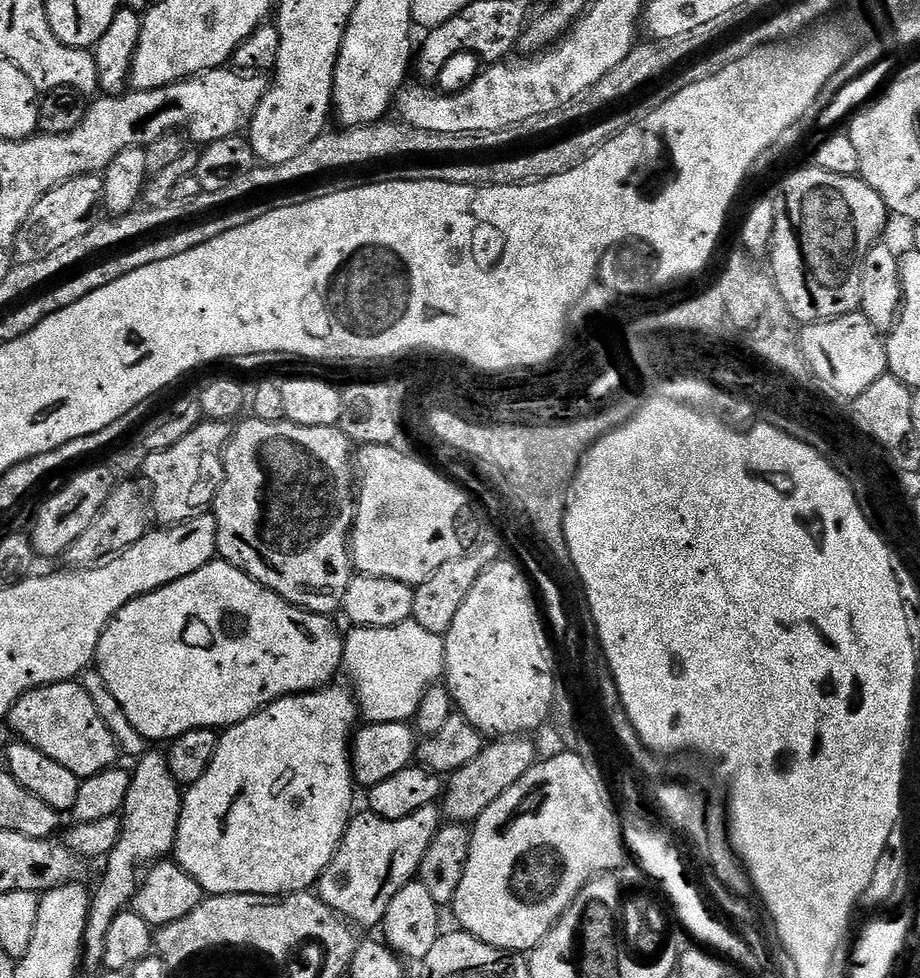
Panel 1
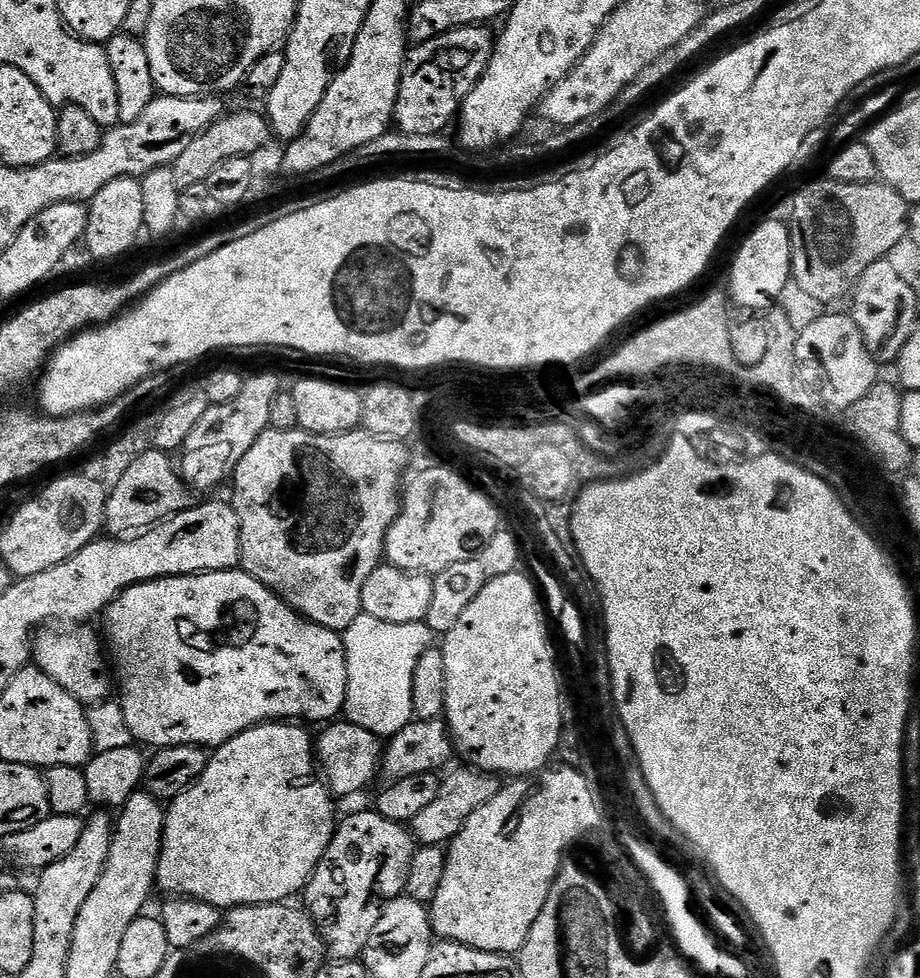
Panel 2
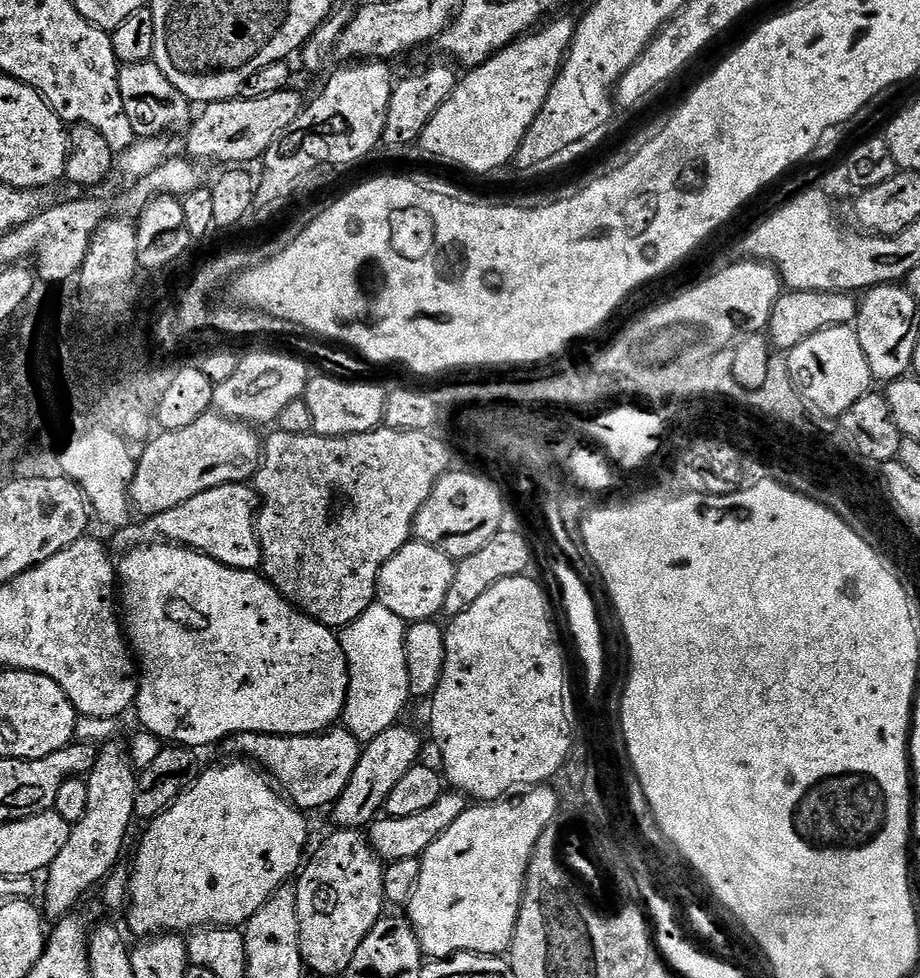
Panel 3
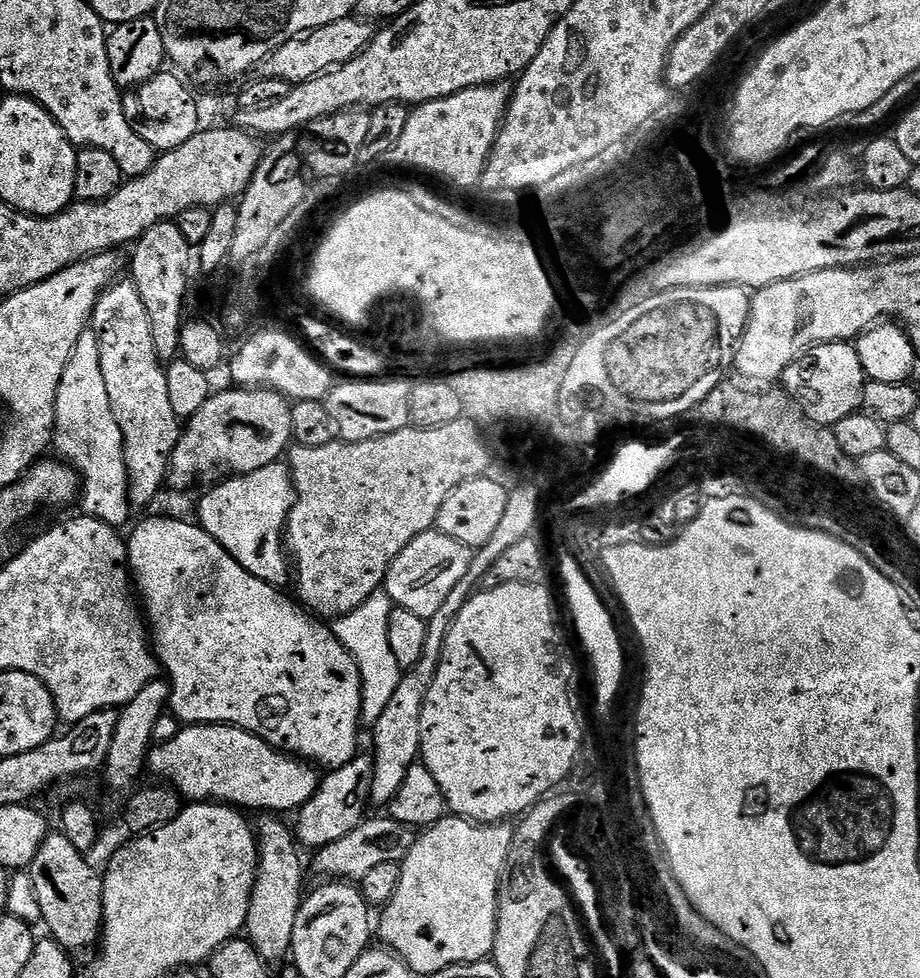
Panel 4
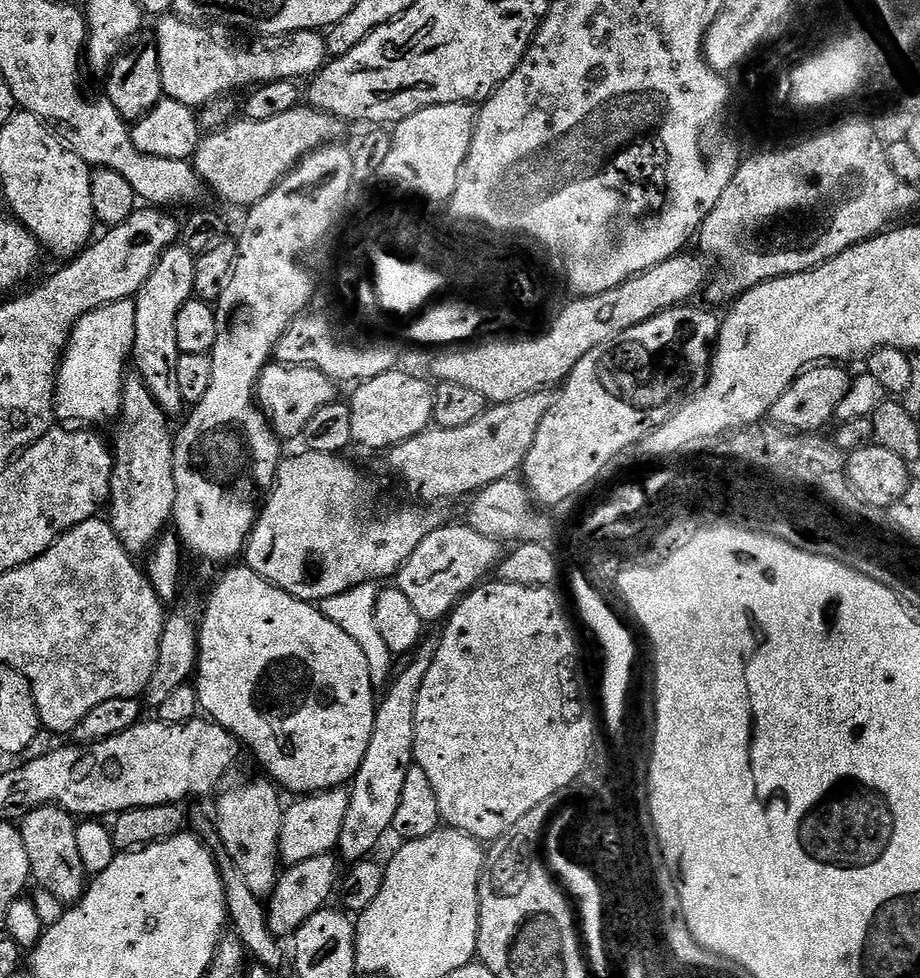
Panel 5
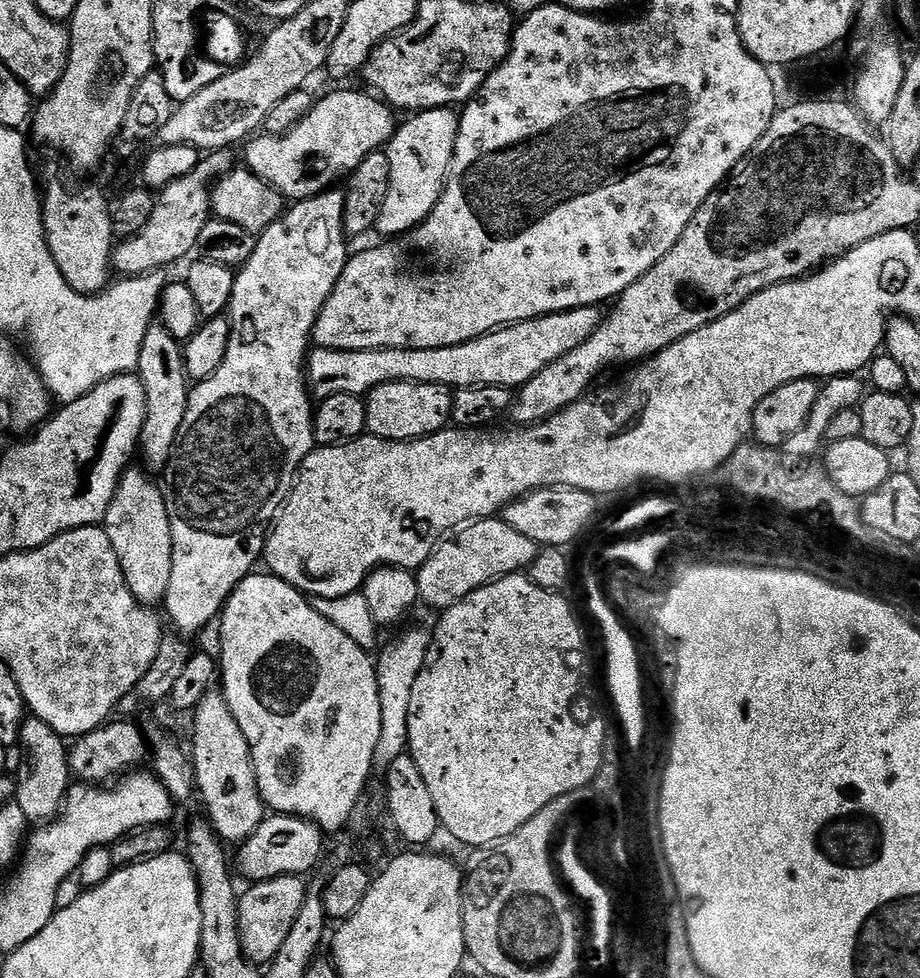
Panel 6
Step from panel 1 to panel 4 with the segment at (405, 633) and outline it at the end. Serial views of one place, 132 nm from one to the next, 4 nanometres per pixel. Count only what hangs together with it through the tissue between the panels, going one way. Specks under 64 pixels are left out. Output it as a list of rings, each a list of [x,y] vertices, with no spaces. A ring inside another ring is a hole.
[[[381,590],[370,594],[362,606],[350,610],[350,614],[335,617],[330,627],[333,634],[342,642],[342,646],[354,658],[360,671],[362,682],[362,702],[360,718],[365,725],[373,726],[382,715],[382,710],[389,705],[394,690],[398,689],[402,669],[394,659],[394,650],[390,650],[390,614],[394,605],[387,591]]]

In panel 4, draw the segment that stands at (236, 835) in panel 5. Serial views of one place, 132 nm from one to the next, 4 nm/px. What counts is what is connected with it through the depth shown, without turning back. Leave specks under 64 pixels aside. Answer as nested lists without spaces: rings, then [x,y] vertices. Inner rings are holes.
[[[268,818],[258,828],[258,859],[256,862],[256,881],[250,894],[248,907],[247,939],[256,947],[256,952],[265,962],[280,960],[289,955],[294,938],[294,918],[298,918],[298,910],[302,899],[302,884],[306,864],[300,861],[301,849],[293,829],[279,824],[279,819]]]

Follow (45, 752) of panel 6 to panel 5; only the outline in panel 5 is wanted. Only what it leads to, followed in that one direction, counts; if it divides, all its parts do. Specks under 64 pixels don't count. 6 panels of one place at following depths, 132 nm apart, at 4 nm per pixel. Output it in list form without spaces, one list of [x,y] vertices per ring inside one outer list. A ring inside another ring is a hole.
[[[45,806],[43,808],[33,808],[31,812],[24,813],[22,819],[19,821],[18,827],[20,829],[20,833],[22,834],[22,842],[26,846],[26,858],[30,860],[33,881],[36,881],[40,884],[38,885],[43,891],[50,892],[54,894],[56,898],[60,900],[63,904],[72,904],[76,901],[79,901],[81,896],[84,893],[84,889],[86,887],[86,873],[84,871],[84,867],[82,866],[82,860],[78,855],[78,838],[76,837],[76,826],[77,821],[74,819],[71,812],[66,811],[66,809],[61,808],[59,806]]]

